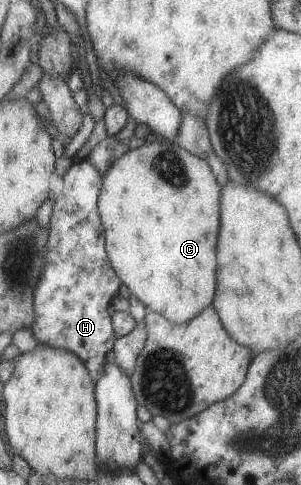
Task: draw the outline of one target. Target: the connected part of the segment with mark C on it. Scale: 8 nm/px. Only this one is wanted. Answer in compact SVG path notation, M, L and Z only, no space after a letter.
M148 139L141 147L128 150L119 160L115 160L115 164L111 164L111 168L107 170L105 178L102 178L98 208L105 232L106 251L113 270L121 279L122 284L125 284L132 294L145 304L148 310L158 312L161 316L165 316L169 322L173 322L173 324L185 324L185 322L193 320L195 316L199 316L207 306L213 304L215 290L217 290L215 248L217 248L217 232L219 232L220 220L219 190L221 190L221 186L219 186L216 176L205 159L199 158L187 152L183 147L171 144L171 142L163 139L161 141Z

